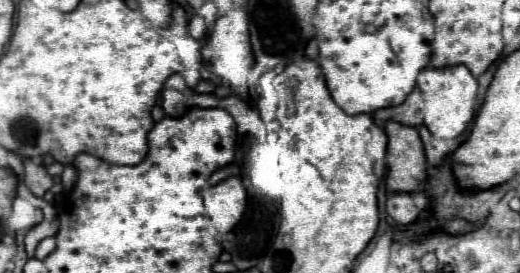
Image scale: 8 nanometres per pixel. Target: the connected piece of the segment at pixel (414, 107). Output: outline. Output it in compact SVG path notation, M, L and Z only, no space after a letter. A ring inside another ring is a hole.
M418 88L412 90L412 94L400 104L400 106L392 106L392 108L382 108L382 110L376 110L372 114L374 122L382 128L388 120L394 120L394 122L400 122L400 124L406 124L406 126L420 126L422 124L422 94Z

